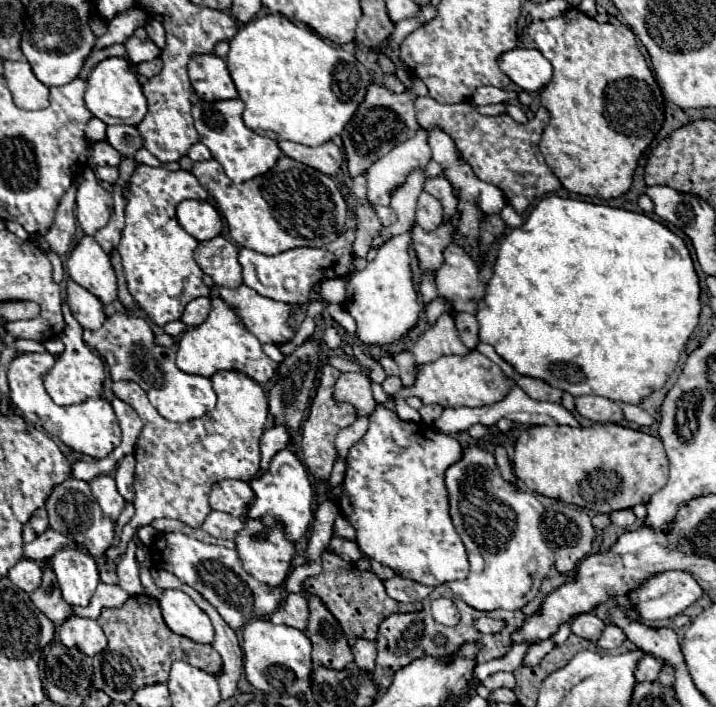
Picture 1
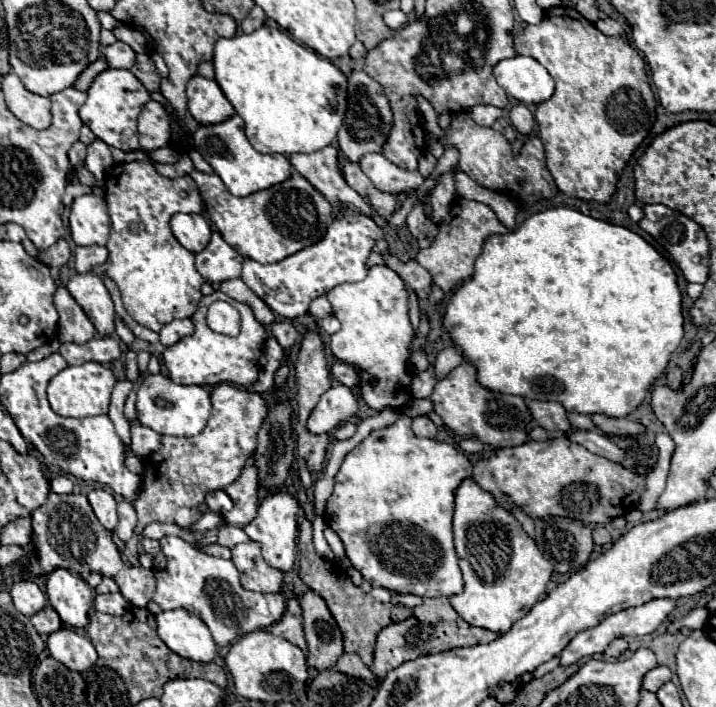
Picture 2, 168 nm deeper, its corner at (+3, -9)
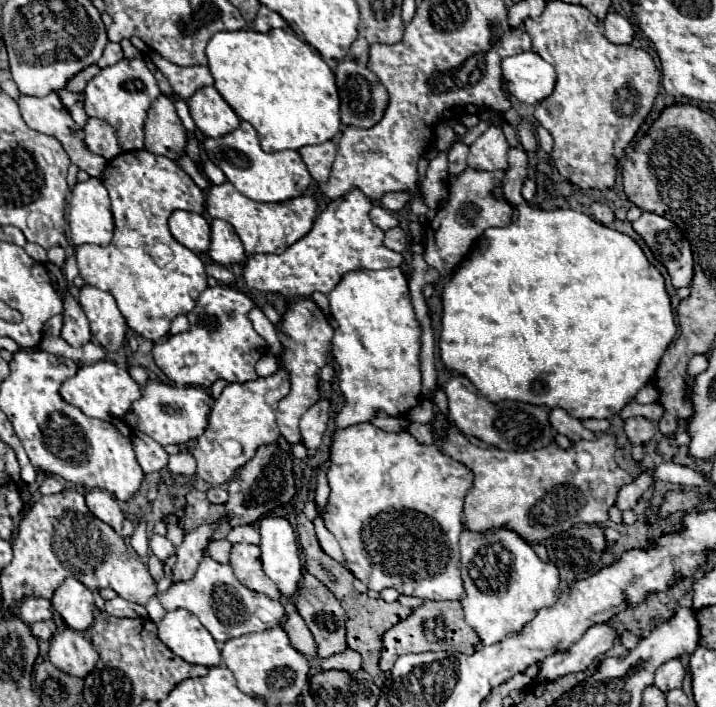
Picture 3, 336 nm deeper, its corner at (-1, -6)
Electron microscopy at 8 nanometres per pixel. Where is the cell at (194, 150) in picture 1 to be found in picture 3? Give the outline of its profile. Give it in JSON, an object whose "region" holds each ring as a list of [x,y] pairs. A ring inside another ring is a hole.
{"region":[[[210,160],[204,162],[204,174],[206,174],[206,178],[210,180],[210,184],[222,184],[222,182],[226,180],[224,172],[222,172],[218,166],[214,166]]]}

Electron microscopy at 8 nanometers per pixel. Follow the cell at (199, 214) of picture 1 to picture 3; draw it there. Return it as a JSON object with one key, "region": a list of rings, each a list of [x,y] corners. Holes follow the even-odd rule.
{"region":[[[176,210],[170,216],[170,232],[180,244],[196,254],[202,254],[210,248],[210,224],[202,214]]]}

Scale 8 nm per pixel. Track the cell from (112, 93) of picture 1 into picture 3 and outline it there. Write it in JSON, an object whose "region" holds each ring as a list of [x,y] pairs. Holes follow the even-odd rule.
{"region":[[[122,58],[114,66],[100,70],[100,74],[88,82],[84,94],[84,112],[90,118],[100,118],[108,122],[116,130],[124,152],[144,148],[144,118],[150,108],[150,102],[160,96],[160,88],[142,60]]]}

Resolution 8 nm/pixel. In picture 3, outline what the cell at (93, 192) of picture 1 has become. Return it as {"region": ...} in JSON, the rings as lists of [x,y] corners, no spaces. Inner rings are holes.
{"region":[[[100,178],[78,182],[72,188],[68,224],[74,246],[106,246],[112,240],[114,220],[110,212],[110,196]]]}

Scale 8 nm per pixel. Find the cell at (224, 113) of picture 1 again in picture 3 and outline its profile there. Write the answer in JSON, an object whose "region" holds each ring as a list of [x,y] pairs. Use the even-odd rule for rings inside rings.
{"region":[[[242,122],[234,132],[226,136],[206,138],[204,150],[206,156],[226,174],[228,182],[232,182],[240,194],[256,202],[284,202],[288,198],[304,194],[312,184],[312,176],[308,174],[296,150],[282,150],[270,154],[264,152],[260,148],[256,130],[246,122]]]}

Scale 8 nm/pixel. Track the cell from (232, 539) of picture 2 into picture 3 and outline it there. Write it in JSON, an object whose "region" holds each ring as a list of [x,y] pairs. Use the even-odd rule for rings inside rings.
{"region":[[[246,524],[246,526],[236,526],[228,532],[226,536],[228,542],[236,544],[236,542],[248,542],[248,544],[258,544],[260,542],[260,534],[258,530],[254,530],[252,524]]]}

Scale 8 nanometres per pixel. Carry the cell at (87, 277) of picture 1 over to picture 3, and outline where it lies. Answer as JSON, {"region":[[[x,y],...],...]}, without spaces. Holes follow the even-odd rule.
{"region":[[[84,284],[80,288],[80,306],[90,320],[94,340],[110,352],[120,350],[126,342],[126,320],[120,314],[114,296]]]}

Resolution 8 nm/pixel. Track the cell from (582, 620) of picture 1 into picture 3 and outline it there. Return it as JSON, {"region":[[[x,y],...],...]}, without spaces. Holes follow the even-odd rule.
{"region":[[[594,624],[574,646],[548,656],[540,664],[538,682],[550,682],[564,674],[586,670],[590,662],[612,648],[614,638],[618,638],[618,632],[612,624]]]}

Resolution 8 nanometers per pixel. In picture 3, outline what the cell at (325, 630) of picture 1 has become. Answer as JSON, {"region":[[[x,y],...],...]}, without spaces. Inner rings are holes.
{"region":[[[312,574],[304,576],[304,584],[298,590],[298,598],[296,598],[296,610],[298,614],[304,618],[306,626],[310,628],[316,646],[318,646],[318,658],[330,658],[342,650],[348,648],[346,644],[346,628],[344,628],[344,610],[340,606],[340,602],[334,598],[334,594],[320,582],[316,580]]]}

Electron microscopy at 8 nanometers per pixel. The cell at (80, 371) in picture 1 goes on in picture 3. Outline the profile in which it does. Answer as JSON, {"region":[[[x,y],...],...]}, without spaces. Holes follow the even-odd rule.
{"region":[[[108,360],[96,362],[92,366],[80,366],[78,372],[60,386],[60,396],[92,418],[122,418],[130,410],[130,404],[140,398],[140,394],[142,390],[130,378],[128,370],[118,368],[114,362]]]}

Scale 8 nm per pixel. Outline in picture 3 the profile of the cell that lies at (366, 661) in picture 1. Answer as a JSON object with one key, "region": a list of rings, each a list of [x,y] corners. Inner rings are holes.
{"region":[[[352,648],[334,654],[322,660],[322,670],[344,670],[344,672],[358,672],[362,668],[362,656]]]}

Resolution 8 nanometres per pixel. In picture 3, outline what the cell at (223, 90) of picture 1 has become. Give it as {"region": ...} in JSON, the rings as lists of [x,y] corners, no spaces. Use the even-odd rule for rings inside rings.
{"region":[[[214,86],[192,94],[188,108],[196,128],[208,138],[220,138],[238,128],[240,118]]]}

